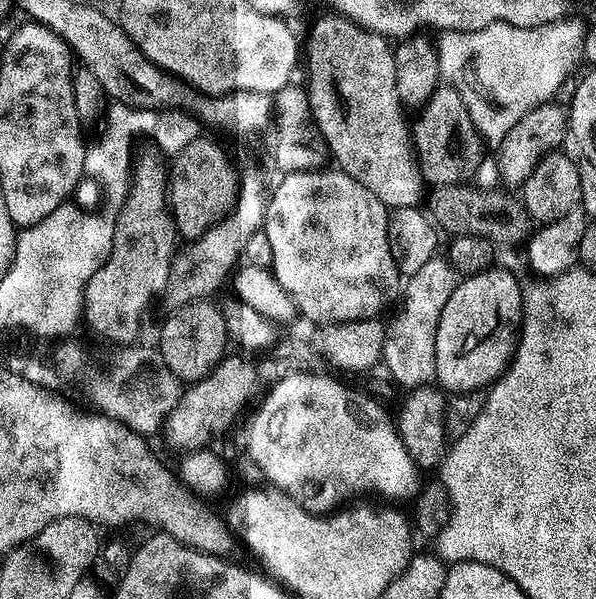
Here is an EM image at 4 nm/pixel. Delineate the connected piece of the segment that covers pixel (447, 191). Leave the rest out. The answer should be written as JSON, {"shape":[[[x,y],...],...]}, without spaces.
{"shape":[[[474,183],[432,188],[429,193],[429,217],[443,233],[445,231],[455,237],[481,236],[499,247],[522,246],[533,233],[531,216],[527,214],[527,209],[518,196],[510,197],[507,193],[499,192],[498,188],[481,189]]]}

